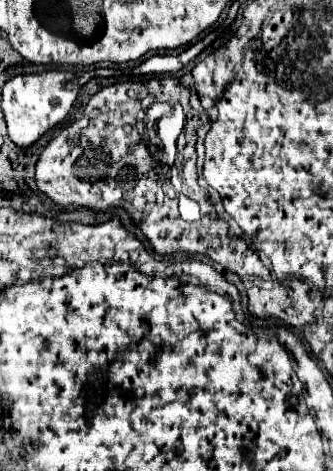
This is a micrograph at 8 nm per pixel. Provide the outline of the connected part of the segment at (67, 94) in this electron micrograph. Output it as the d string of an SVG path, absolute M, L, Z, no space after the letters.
M43 71L35 75L17 75L3 85L3 99L1 109L7 121L9 139L17 147L33 145L41 135L53 129L57 123L65 119L75 97L79 93L77 75L71 71Z

